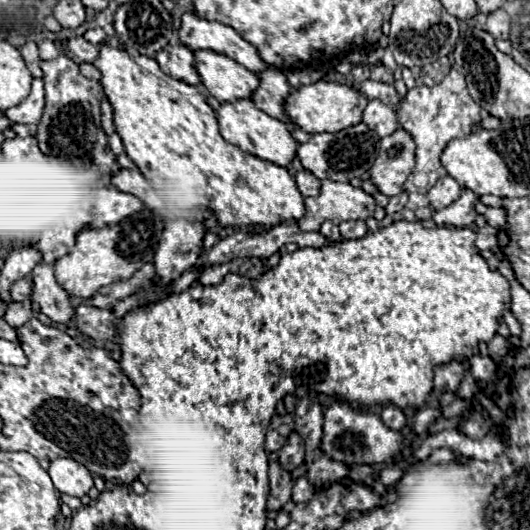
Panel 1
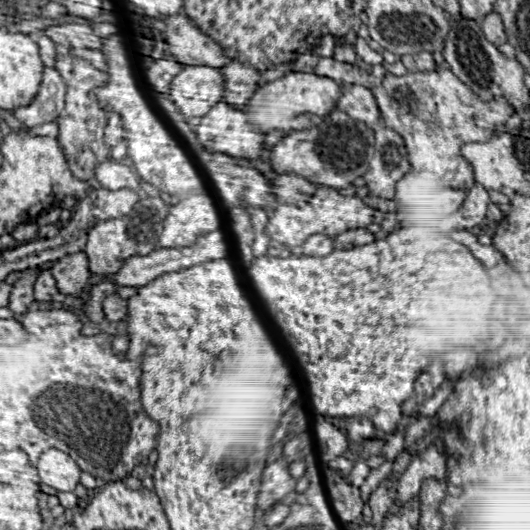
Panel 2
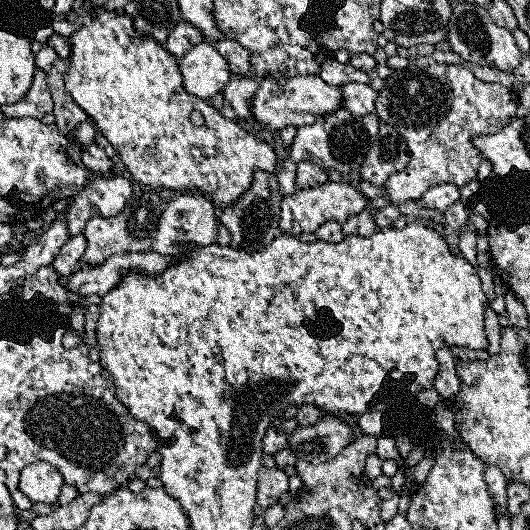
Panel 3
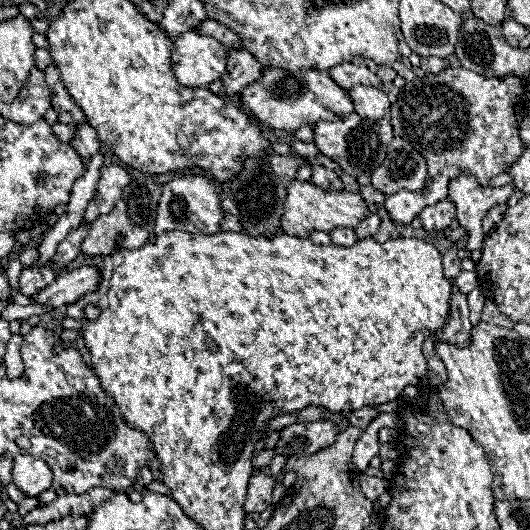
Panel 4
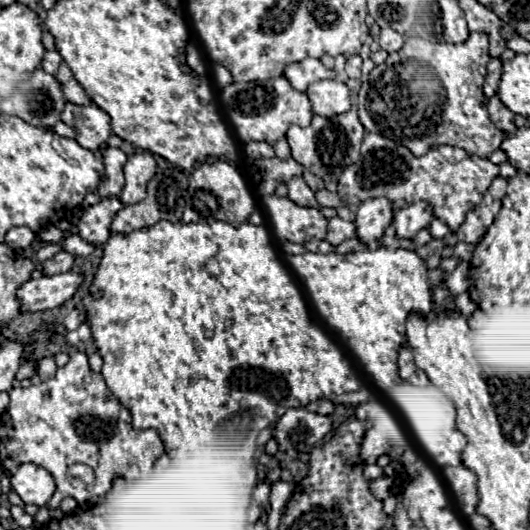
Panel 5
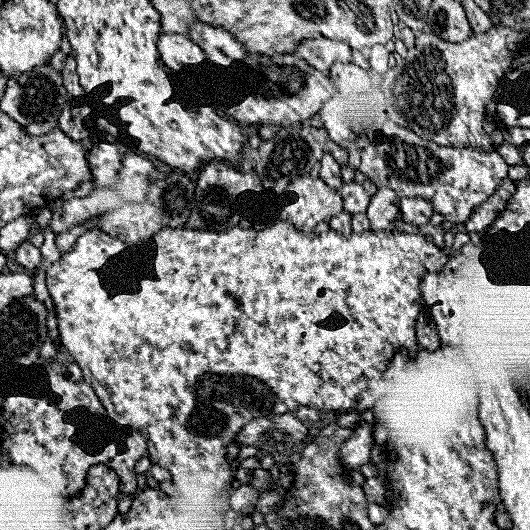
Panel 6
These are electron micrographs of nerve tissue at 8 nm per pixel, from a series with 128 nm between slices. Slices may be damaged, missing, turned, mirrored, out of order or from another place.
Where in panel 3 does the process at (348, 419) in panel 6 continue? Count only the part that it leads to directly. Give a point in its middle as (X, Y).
(372, 424)

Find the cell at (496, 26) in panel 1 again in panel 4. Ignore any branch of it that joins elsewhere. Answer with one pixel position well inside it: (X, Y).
(517, 37)

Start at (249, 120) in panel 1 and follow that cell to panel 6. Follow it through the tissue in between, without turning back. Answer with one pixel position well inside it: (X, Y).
(222, 50)

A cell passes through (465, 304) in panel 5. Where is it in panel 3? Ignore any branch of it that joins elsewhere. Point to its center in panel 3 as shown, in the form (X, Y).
(493, 330)

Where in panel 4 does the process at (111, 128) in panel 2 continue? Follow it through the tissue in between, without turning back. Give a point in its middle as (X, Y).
(66, 133)

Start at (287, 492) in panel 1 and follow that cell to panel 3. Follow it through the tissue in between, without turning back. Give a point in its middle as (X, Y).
(273, 483)

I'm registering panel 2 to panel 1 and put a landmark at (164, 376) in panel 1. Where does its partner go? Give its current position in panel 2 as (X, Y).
(182, 356)

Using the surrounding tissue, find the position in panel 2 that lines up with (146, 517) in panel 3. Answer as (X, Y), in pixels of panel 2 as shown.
(143, 519)

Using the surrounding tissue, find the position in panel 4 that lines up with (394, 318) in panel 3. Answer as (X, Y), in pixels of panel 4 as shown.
(397, 321)

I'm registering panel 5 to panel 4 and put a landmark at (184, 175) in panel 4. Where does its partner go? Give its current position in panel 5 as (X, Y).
(209, 172)

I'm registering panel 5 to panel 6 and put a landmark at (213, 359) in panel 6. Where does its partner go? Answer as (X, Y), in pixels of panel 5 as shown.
(233, 351)

